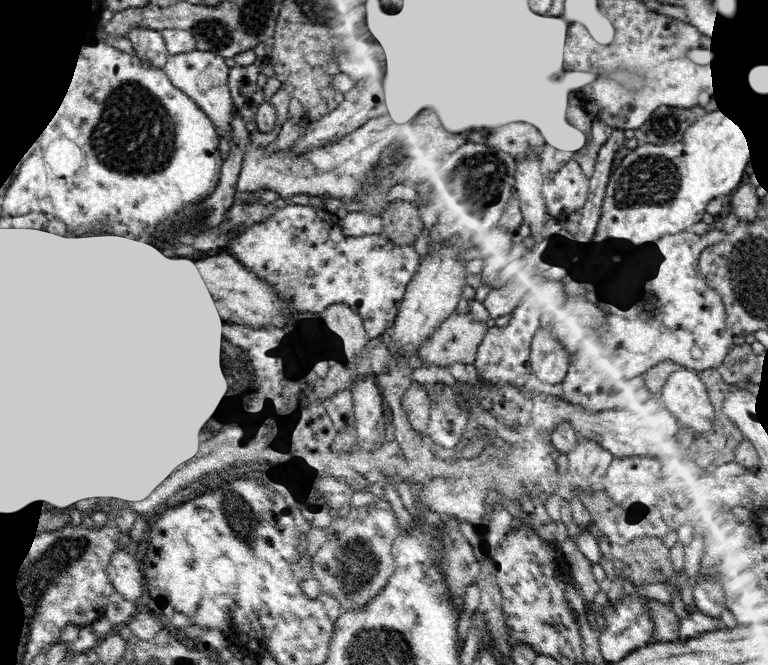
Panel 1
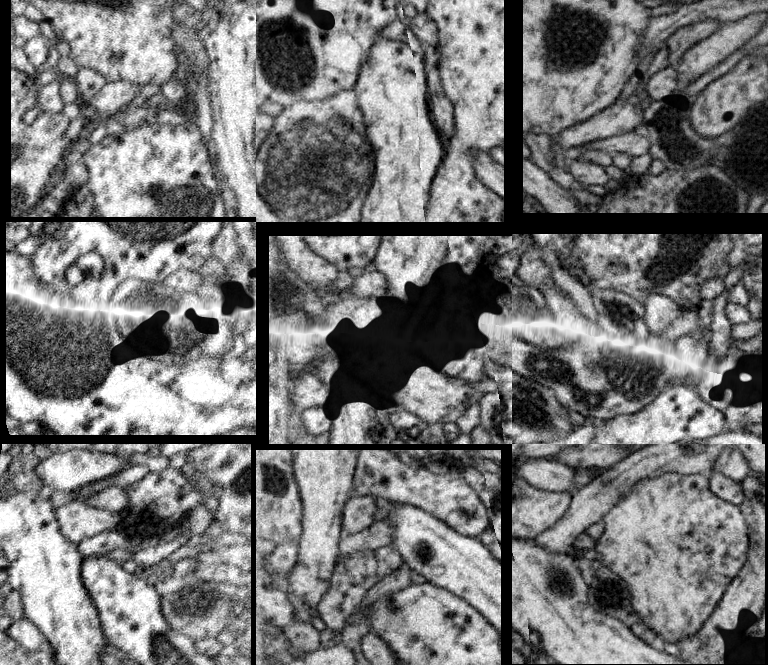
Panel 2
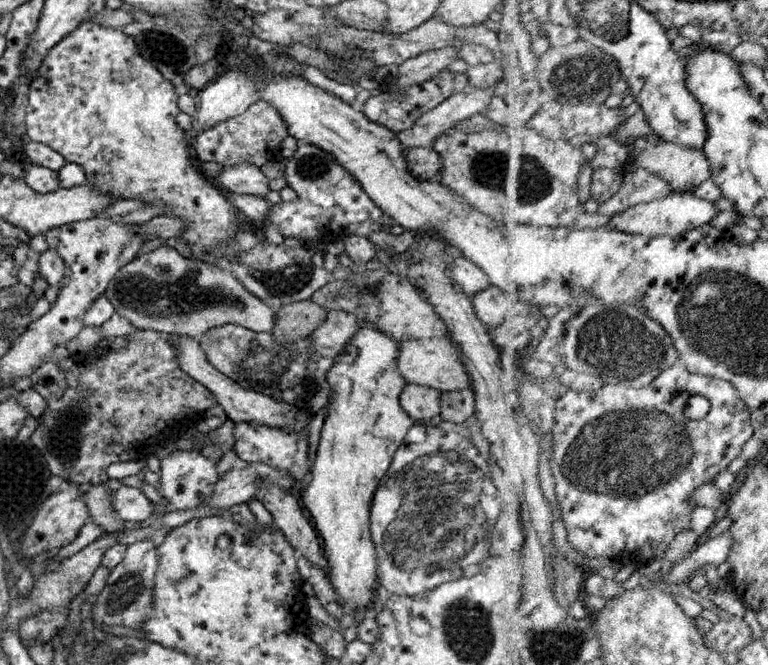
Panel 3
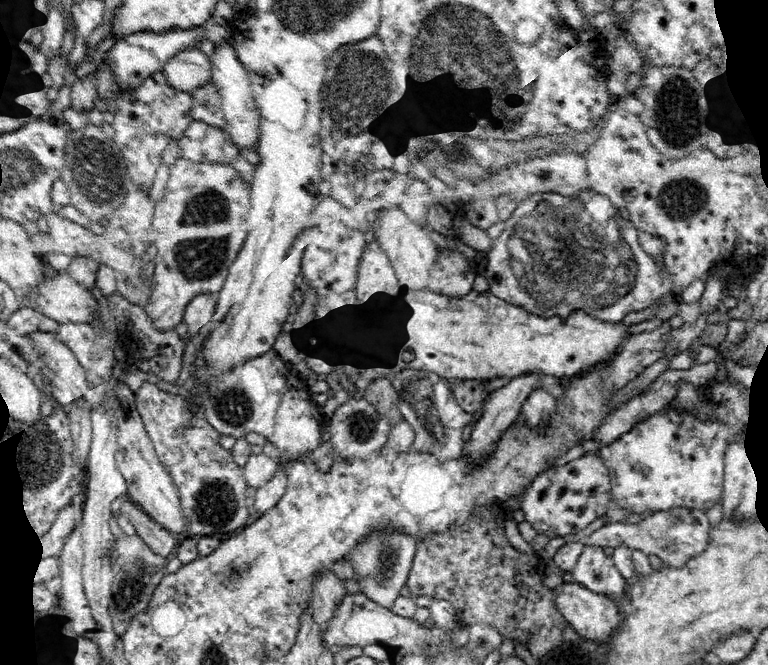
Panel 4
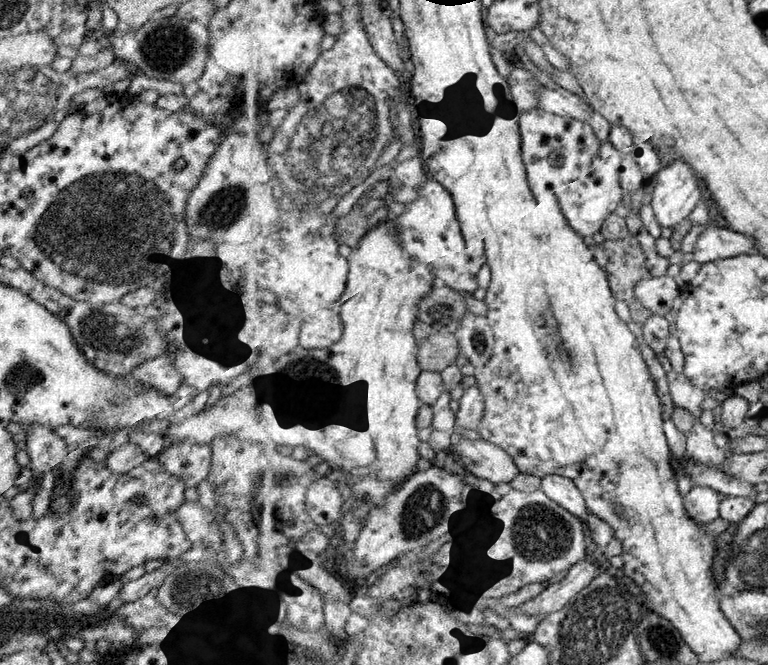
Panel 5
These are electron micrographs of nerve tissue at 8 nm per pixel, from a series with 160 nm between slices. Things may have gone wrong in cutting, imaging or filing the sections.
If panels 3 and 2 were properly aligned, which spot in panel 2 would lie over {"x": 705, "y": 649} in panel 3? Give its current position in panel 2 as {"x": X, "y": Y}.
{"x": 62, "y": 24}

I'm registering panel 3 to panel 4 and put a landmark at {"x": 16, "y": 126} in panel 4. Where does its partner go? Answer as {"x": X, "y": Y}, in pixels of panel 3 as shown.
{"x": 636, "y": 0}

